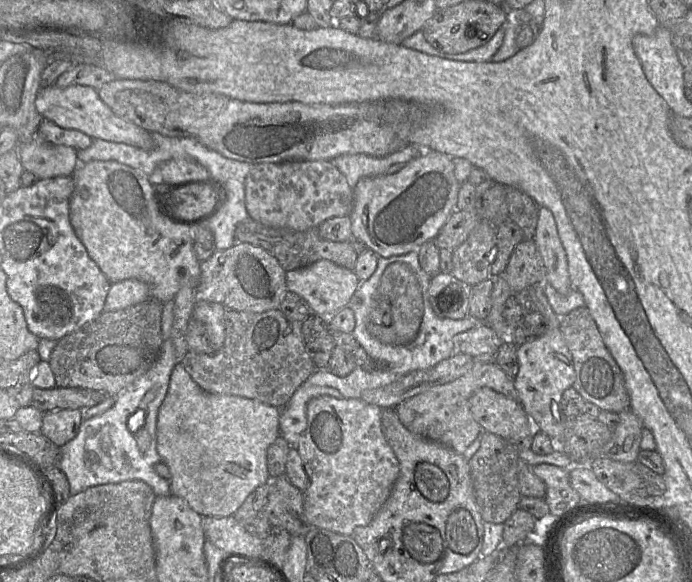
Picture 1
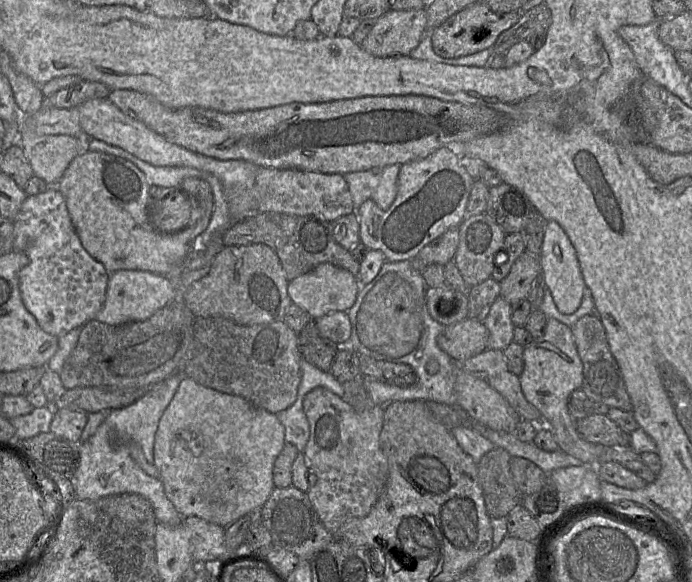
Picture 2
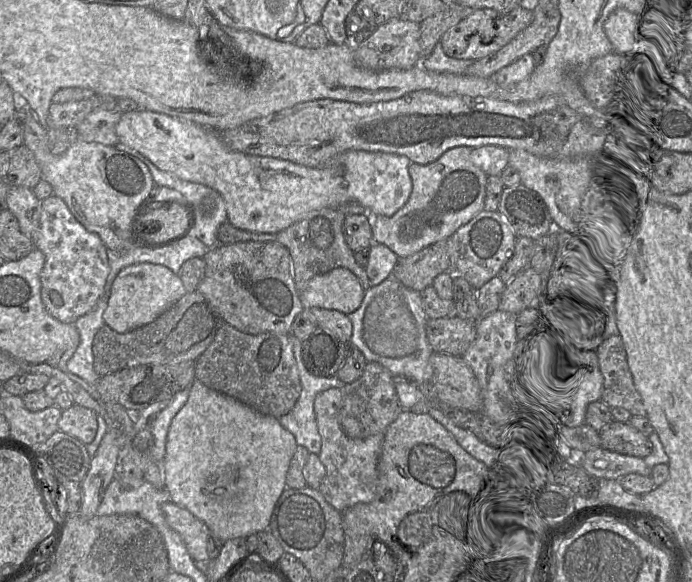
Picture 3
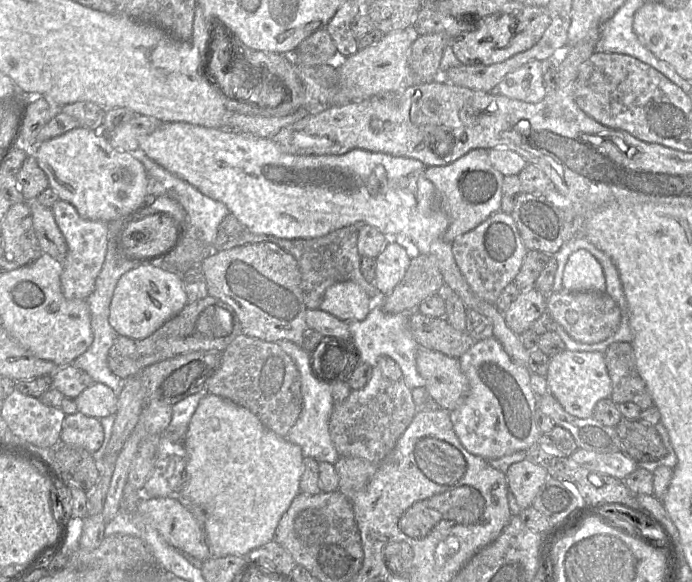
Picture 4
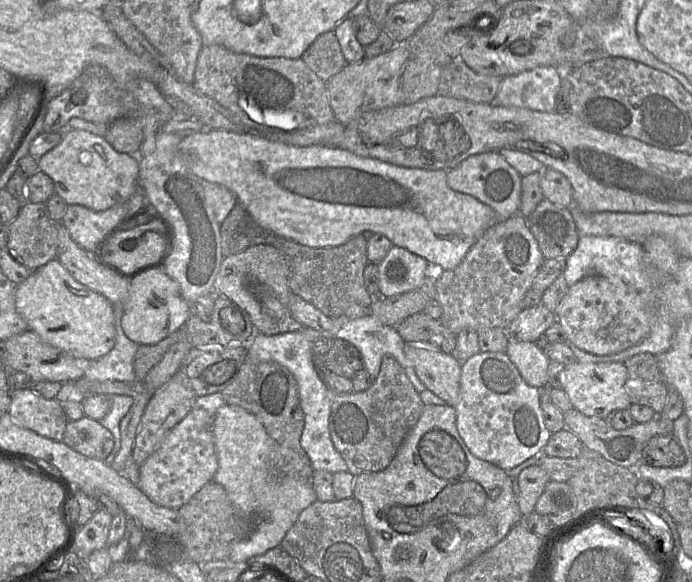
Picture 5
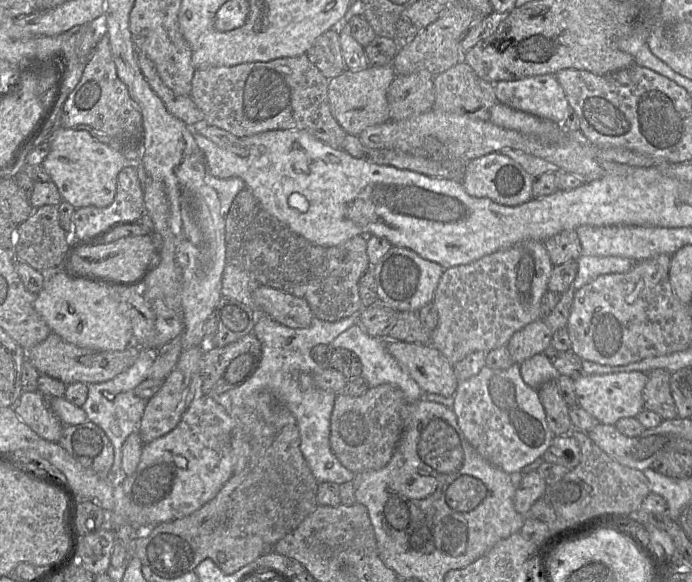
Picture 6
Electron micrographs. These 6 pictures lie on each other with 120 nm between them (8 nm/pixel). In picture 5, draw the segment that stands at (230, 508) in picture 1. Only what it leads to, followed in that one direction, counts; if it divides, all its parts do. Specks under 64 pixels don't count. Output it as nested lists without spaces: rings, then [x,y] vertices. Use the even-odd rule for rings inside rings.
[[[230,404],[221,406],[214,414],[213,434],[218,457],[213,482],[224,487],[231,502],[240,511],[258,519],[253,532],[233,545],[227,559],[229,562],[242,562],[279,547],[300,513],[318,499],[311,481],[278,475],[272,467],[276,442],[261,422],[245,409]]]

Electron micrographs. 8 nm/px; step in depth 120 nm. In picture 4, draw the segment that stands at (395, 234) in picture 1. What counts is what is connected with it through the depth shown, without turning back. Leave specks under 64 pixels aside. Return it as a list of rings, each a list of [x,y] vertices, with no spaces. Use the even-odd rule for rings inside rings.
[[[473,149],[448,165],[426,167],[425,176],[434,185],[449,218],[443,235],[446,242],[452,243],[455,238],[473,230],[500,211],[504,175],[493,167],[488,152],[487,149]]]

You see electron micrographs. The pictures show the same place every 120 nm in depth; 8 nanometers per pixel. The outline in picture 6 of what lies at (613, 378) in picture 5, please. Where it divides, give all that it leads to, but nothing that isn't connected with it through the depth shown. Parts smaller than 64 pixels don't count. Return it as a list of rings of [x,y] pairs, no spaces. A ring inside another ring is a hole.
[[[638,371],[582,375],[573,380],[577,404],[600,423],[614,425],[621,418],[636,417],[643,409],[642,391],[647,374]]]

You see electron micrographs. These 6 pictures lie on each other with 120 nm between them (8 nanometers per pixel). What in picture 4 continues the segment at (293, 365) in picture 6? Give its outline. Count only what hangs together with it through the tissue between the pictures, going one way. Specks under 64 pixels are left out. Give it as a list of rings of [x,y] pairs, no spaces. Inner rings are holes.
[[[282,340],[277,343],[292,358],[301,377],[303,408],[297,422],[290,429],[287,439],[300,446],[304,457],[312,457],[318,462],[328,462],[334,465],[340,455],[334,447],[329,432],[329,421],[334,407],[332,398],[333,384],[316,377],[311,366],[310,354],[303,347],[289,340]]]

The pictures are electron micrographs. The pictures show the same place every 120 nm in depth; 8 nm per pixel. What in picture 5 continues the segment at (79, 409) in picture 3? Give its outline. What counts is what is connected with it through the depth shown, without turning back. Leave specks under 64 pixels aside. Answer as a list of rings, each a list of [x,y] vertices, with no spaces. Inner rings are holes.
[[[86,416],[68,421],[62,441],[74,451],[102,461],[106,460],[114,447],[111,432],[98,420]]]

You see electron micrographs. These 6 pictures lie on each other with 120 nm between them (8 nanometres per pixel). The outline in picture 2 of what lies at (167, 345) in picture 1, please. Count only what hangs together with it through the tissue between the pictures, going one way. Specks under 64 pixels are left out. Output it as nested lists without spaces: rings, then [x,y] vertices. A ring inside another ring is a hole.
[[[171,375],[164,381],[150,387],[147,393],[133,404],[106,413],[105,420],[80,446],[79,466],[70,479],[76,499],[99,499],[109,495],[136,493],[147,498],[159,523],[167,526],[182,524],[182,516],[168,499],[160,478],[149,476],[129,454],[129,443],[138,443],[150,464],[154,462],[154,443],[159,421],[174,397],[181,377]]]

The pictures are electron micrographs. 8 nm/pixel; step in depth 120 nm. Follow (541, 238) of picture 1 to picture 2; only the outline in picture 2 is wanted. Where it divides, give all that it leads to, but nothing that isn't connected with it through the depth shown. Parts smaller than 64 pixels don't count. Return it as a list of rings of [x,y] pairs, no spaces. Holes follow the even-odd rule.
[[[548,221],[539,254],[541,275],[546,288],[551,292],[557,309],[563,314],[572,314],[578,310],[586,289],[575,248],[563,228],[556,221]]]

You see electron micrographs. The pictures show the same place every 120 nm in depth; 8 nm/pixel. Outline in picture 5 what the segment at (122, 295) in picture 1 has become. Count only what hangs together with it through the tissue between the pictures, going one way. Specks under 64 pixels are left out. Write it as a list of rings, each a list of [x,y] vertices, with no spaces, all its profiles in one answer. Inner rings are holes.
[[[163,268],[153,269],[130,281],[120,325],[131,341],[153,345],[181,328],[190,315],[190,304],[182,297],[179,284]]]

